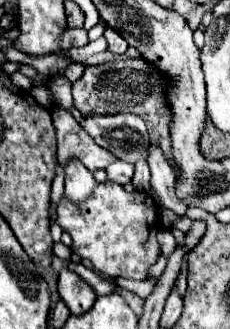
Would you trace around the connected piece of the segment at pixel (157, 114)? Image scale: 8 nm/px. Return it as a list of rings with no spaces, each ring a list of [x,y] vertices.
[[[144,57],[126,59],[126,61],[110,61],[102,65],[88,65],[84,75],[72,85],[74,107],[86,115],[116,115],[116,113],[132,113],[134,107],[140,107],[140,117],[144,117],[150,141],[154,147],[160,147],[164,157],[168,159],[174,173],[180,173],[180,167],[174,163],[172,157],[172,143],[170,143],[170,123],[172,123],[172,107],[166,99],[168,91],[168,77]]]

